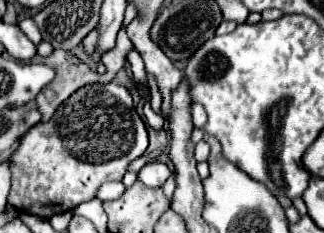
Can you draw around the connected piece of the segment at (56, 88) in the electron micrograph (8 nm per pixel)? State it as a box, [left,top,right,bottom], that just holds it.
[32,50,104,122]

